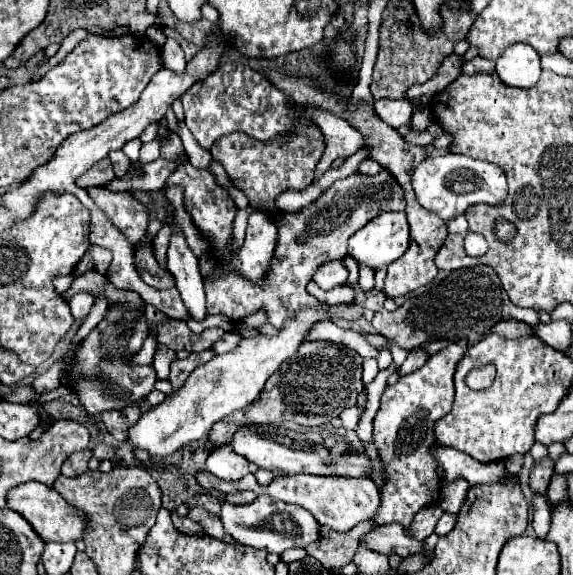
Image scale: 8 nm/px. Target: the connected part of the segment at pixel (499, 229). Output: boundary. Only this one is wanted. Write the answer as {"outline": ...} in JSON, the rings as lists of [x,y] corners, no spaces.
{"outline":[[[497,220],[495,222],[495,238],[501,242],[511,242],[517,236],[517,228],[507,222],[507,220]]]}

